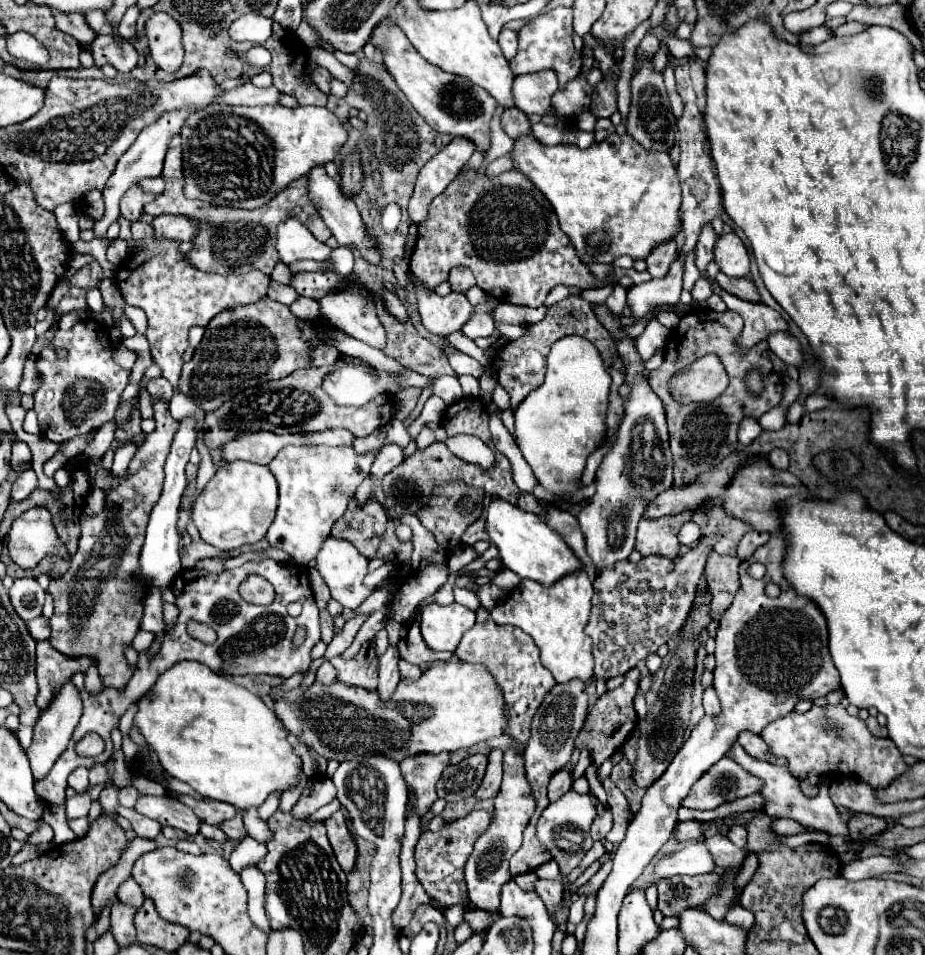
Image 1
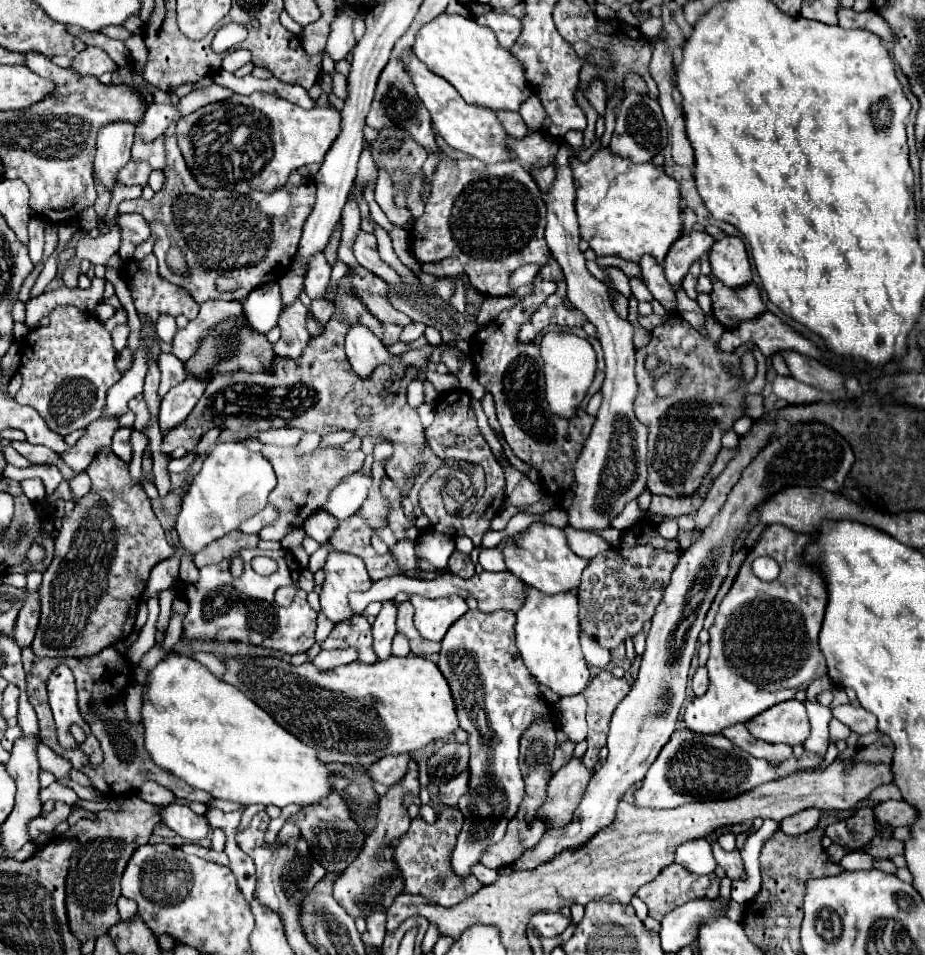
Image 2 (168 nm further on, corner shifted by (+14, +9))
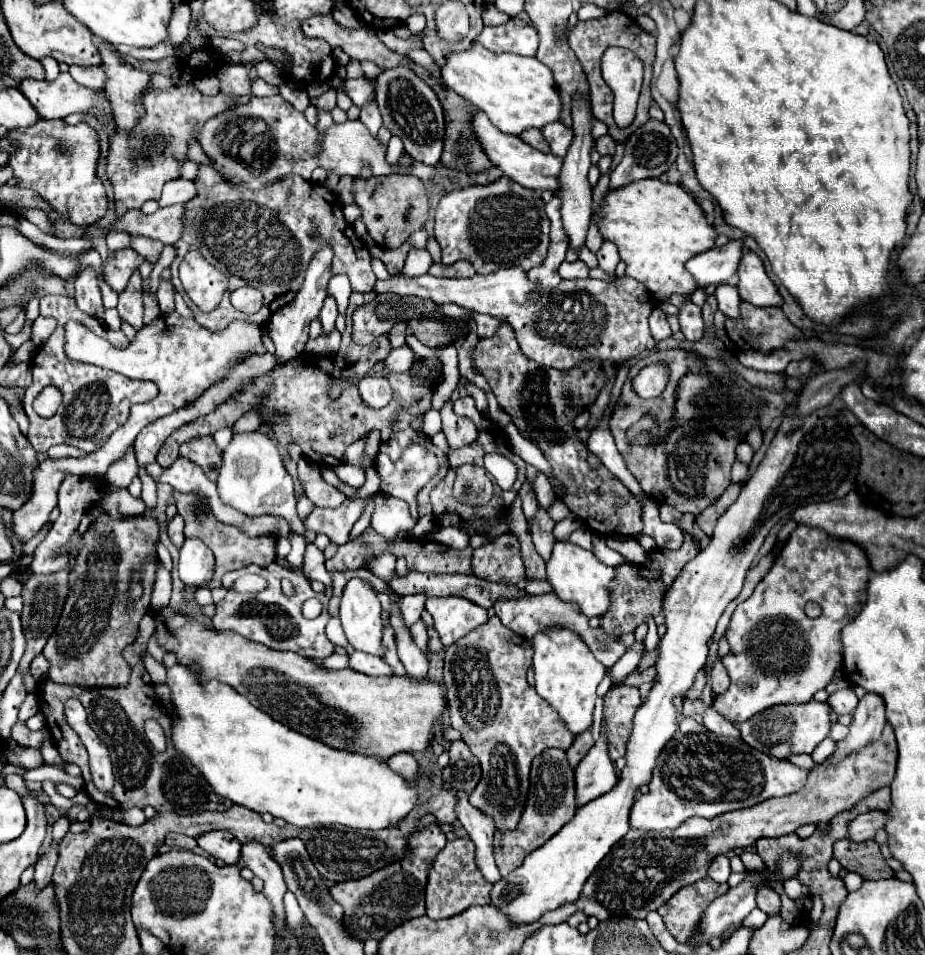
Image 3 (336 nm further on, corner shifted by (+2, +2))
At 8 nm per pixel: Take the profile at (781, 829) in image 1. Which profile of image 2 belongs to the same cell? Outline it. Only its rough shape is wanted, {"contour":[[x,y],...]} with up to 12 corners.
{"contour":[[711,842],[717,864],[735,880],[745,874],[739,850]]}

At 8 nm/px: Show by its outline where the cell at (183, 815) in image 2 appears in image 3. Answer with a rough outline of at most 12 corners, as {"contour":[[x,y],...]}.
{"contour":[[211,831],[197,837],[203,851],[235,865],[241,843],[229,831]]}

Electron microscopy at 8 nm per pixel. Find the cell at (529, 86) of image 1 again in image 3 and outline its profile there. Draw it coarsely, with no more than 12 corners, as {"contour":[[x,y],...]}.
{"contour":[[557,121],[543,131],[551,153],[565,157],[573,131]]}

